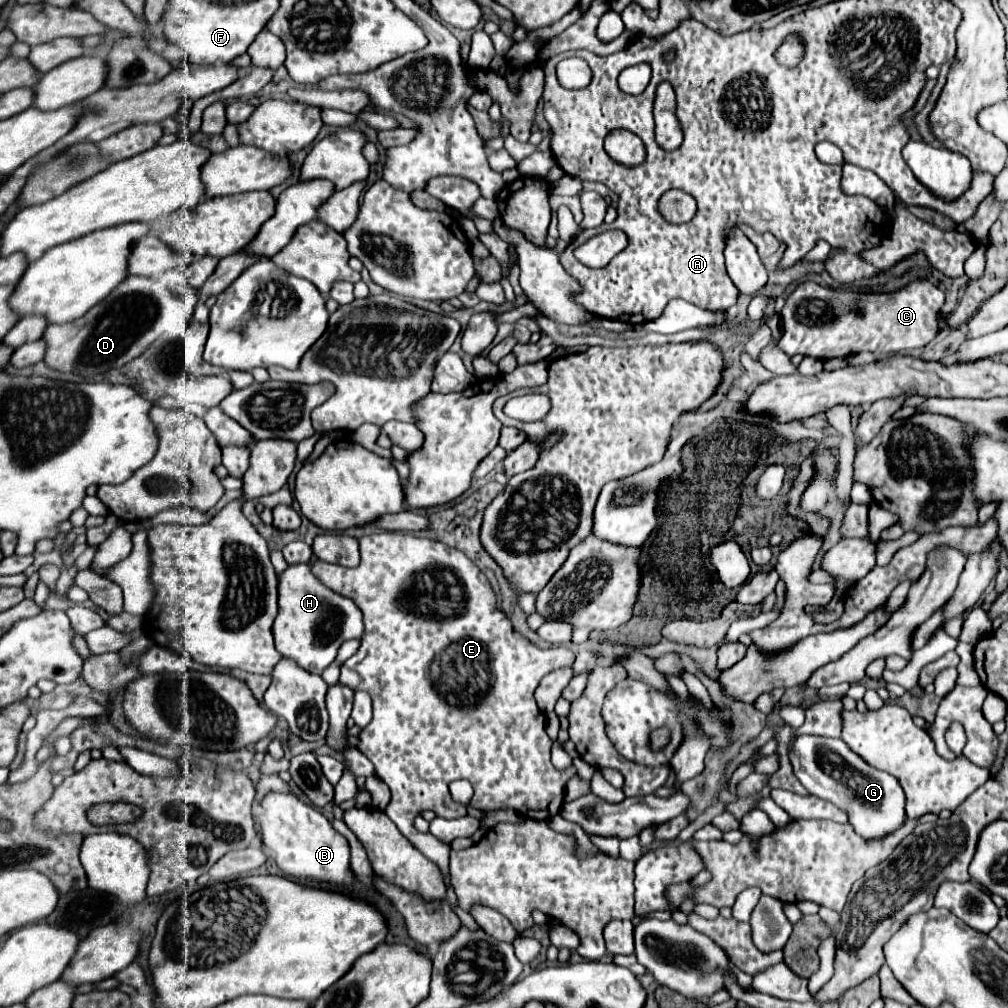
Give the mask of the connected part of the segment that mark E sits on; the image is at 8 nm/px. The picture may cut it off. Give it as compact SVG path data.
M377 532L377 534L365 534L359 538L359 550L361 550L361 564L357 568L343 568L343 566L333 566L327 562L317 560L313 564L315 576L329 586L331 590L349 596L355 600L355 604L359 606L359 610L363 612L363 622L365 622L365 634L361 638L361 646L359 650L341 664L341 678L339 682L349 686L351 690L365 690L371 698L373 698L373 720L371 724L367 724L361 734L359 734L359 750L373 762L375 766L375 774L389 786L391 790L391 802L385 808L385 814L397 824L397 828L411 843L426 856L431 862L435 862L439 866L439 870L443 872L443 876L449 874L449 846L445 846L445 842L439 842L433 834L429 832L419 832L417 828L411 829L413 818L417 814L421 814L423 810L433 810L437 816L443 818L461 818L465 816L467 806L459 804L451 798L449 792L449 784L453 780L465 778L471 782L475 794L471 800L473 808L479 810L503 810L503 808L513 808L515 812L519 812L525 818L535 818L535 820L549 820L555 814L559 814L561 804L563 804L563 792L565 792L565 784L577 774L575 766L571 765L567 770L555 770L555 766L551 764L549 752L551 752L551 738L545 732L545 714L537 708L535 700L533 700L533 692L539 684L539 680L549 674L555 668L563 668L565 666L565 646L553 646L547 650L541 650L537 646L533 646L525 636L515 634L515 630L511 628L509 618L497 608L497 596L491 590L485 574L473 566L473 562L461 554L461 550L451 548L443 542L425 538L425 536L415 536L409 532Z

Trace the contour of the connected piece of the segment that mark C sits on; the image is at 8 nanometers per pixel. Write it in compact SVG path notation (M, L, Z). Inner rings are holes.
M917 278L897 292L843 292L821 290L815 282L799 284L787 298L781 320L783 336L779 346L789 354L815 356L829 360L835 356L851 356L857 352L897 354L903 350L923 348L939 334L937 310L943 306L945 294L933 282Z

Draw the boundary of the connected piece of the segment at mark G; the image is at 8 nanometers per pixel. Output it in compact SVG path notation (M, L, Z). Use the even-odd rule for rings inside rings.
M797 736L789 760L797 780L809 794L833 802L849 816L849 824L863 840L881 840L899 830L905 820L905 792L885 770L875 770L839 738Z

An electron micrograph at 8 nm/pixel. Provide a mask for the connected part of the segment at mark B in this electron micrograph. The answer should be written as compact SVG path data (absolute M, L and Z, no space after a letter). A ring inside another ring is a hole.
M269 794L261 802L263 814L257 820L265 848L271 852L277 868L295 880L325 882L335 886L353 886L355 874L349 862L349 844L345 836L333 830L329 820L313 806L297 800L293 794Z

